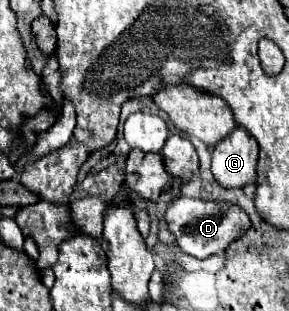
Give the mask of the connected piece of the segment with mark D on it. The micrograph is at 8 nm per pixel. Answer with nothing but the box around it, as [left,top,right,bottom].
[164,196,252,258]

